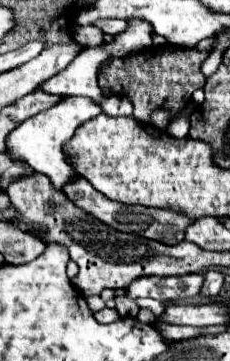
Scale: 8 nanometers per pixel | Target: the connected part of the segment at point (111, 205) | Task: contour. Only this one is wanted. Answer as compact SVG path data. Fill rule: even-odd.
M75 177L65 185L65 195L81 209L85 209L87 213L91 213L93 217L97 217L99 221L103 221L109 227L115 227L119 231L125 233L135 233L147 239L154 239L159 242L175 245L181 243L185 239L185 229L195 221L185 217L183 213L177 211L165 211L165 209L155 209L155 207L141 207L141 205L125 205L125 203L117 203L107 199L105 195L101 195L99 191L95 191L89 181L85 181L83 177Z

